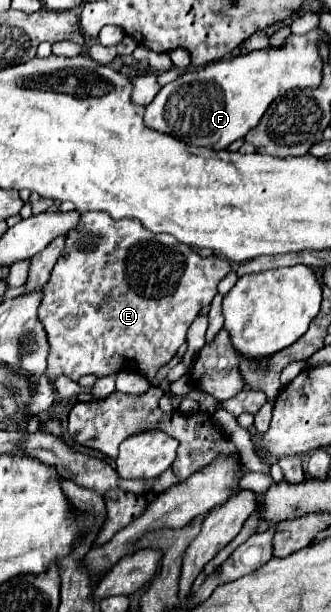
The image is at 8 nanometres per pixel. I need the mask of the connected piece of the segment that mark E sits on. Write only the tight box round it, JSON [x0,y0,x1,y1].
[38,211,230,389]

